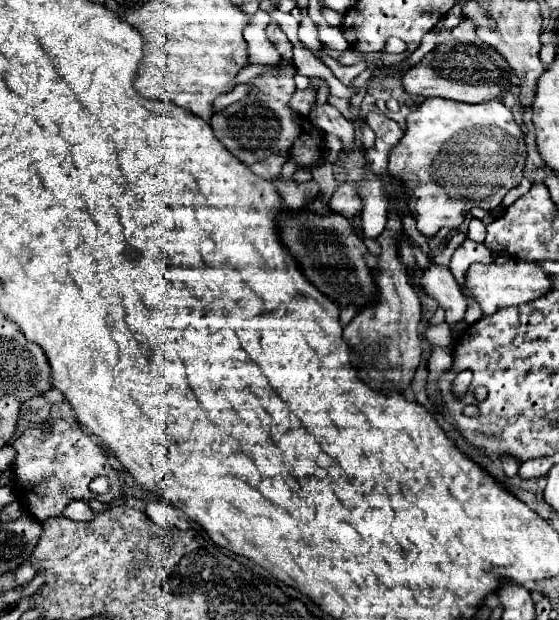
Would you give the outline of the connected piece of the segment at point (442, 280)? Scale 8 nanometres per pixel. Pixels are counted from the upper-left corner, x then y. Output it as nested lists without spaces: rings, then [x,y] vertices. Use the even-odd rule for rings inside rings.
[[[432,264],[424,274],[422,274],[422,286],[428,296],[432,296],[446,312],[446,324],[450,326],[452,338],[458,338],[460,332],[454,330],[458,322],[464,320],[466,312],[466,296],[462,294],[458,282],[454,280],[452,272],[444,266]]]

